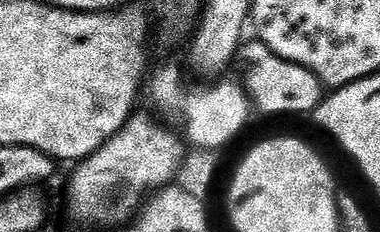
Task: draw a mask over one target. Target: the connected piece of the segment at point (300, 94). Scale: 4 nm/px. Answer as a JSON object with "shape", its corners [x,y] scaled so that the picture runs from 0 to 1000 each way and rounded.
{"shape":[[[666,177],[653,207],[647,203],[637,220],[637,254],[642,237],[645,263],[653,267],[647,388],[682,474],[687,461],[705,496],[800,496],[808,478],[811,491],[829,483],[853,440],[855,362],[845,358],[818,297],[732,250],[697,185]]]}

